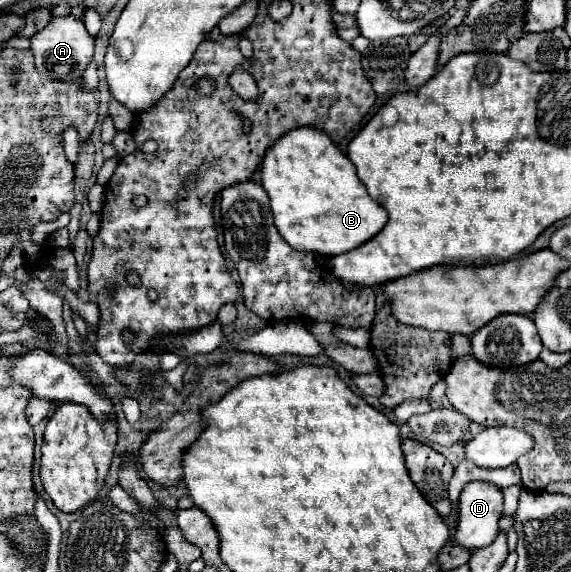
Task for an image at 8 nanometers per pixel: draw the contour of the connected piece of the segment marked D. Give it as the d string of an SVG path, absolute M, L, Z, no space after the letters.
M467 483L459 497L459 523L455 533L455 543L467 549L479 549L499 535L499 519L503 515L503 495L501 487L493 483Z

